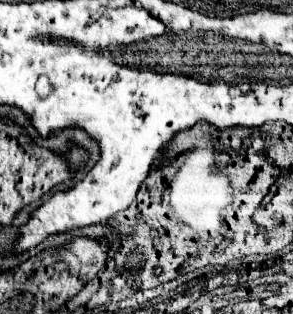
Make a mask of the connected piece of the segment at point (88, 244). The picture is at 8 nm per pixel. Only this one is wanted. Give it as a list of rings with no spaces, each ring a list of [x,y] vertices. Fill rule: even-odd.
[[[74,238],[74,242],[68,246],[66,252],[82,252],[82,256],[76,254],[82,264],[82,286],[92,280],[96,272],[104,266],[106,250],[106,242],[98,242],[92,238]]]

